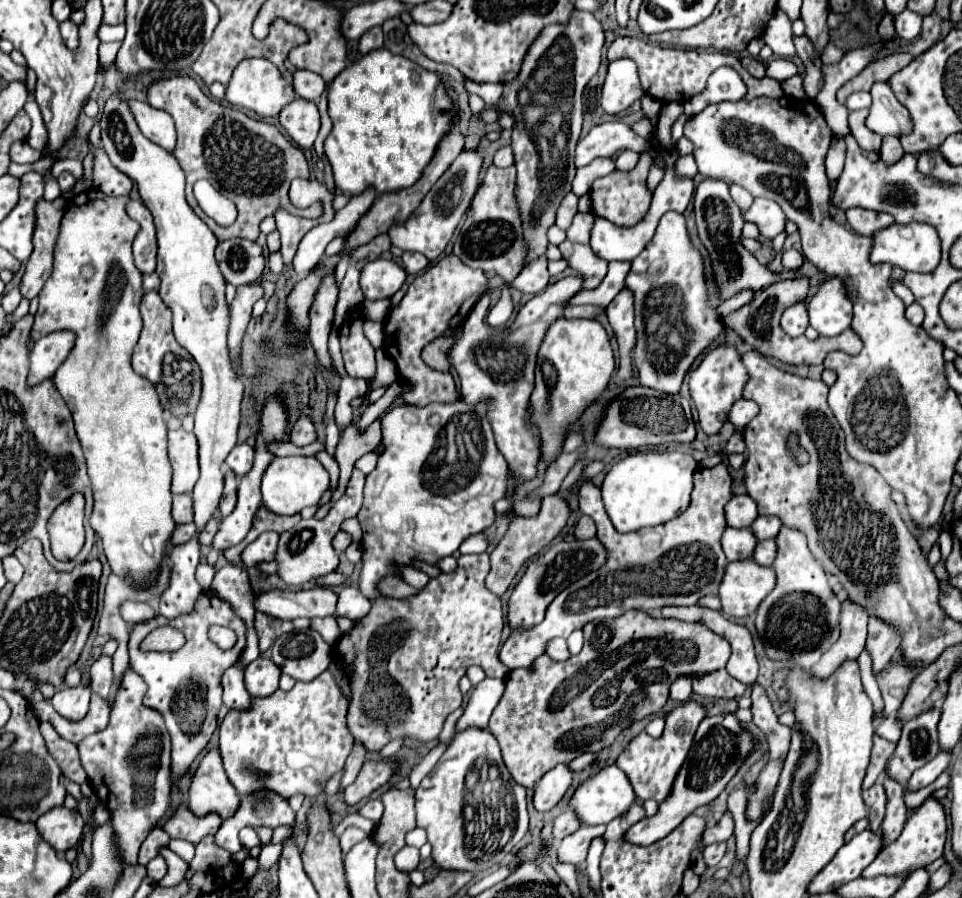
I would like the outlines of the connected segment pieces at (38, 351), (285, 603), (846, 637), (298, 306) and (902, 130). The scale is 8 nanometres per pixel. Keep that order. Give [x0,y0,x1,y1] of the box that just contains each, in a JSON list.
[[27,331,75,387],[255,587,337,619],[811,599,869,679],[289,255,341,331],[867,83,911,137]]

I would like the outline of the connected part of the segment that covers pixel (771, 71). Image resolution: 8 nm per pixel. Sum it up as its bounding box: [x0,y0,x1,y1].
[767,59,797,81]

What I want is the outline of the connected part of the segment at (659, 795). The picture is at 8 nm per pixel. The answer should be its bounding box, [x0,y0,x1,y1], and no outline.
[617,697,709,803]

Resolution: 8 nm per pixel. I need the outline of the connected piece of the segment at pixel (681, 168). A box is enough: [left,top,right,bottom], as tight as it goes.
[677,155,697,177]

